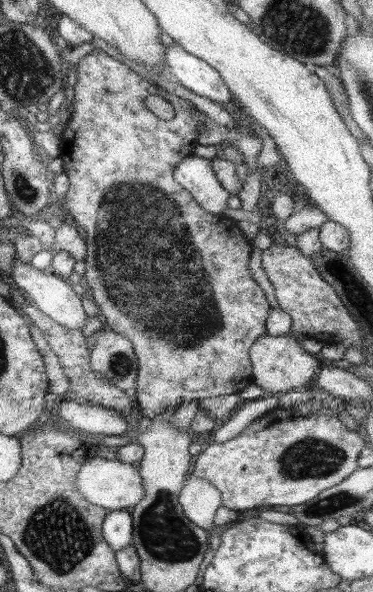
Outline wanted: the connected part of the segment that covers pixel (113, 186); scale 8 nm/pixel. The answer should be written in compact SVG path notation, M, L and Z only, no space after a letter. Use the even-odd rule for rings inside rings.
M93 48L75 64L75 69L72 120L62 131L58 155L69 187L58 207L64 218L86 232L86 238L82 238L85 241L83 276L99 317L112 333L132 344L137 358L136 406L144 417L152 419L167 410L175 410L182 402L239 393L253 384L249 349L265 334L265 321L271 308L262 289L250 277L248 256L252 245L236 221L223 214L206 212L188 191L172 180L176 165L192 155L197 145L197 122L190 114L192 104L155 86L101 49ZM149 94L170 102L174 118L162 121L146 110L144 98Z

